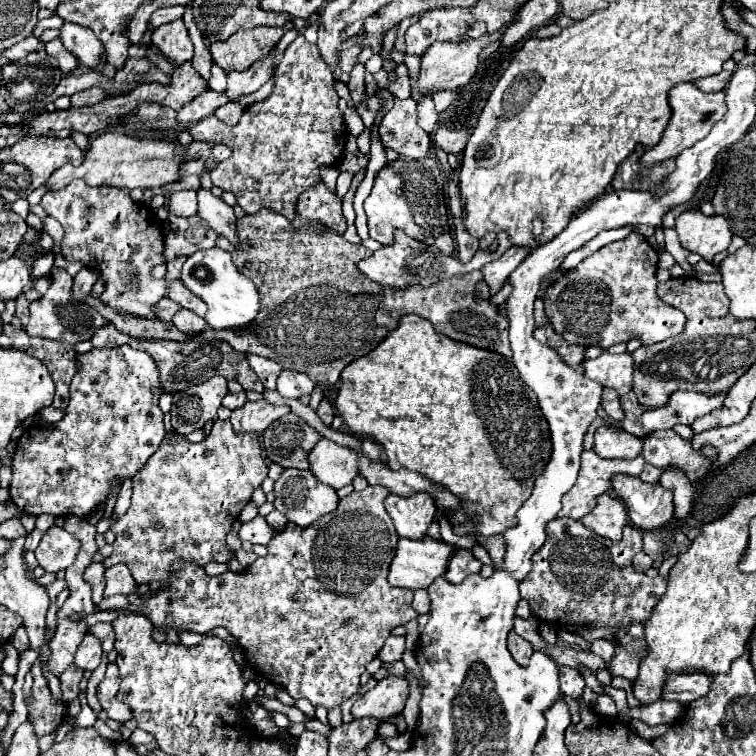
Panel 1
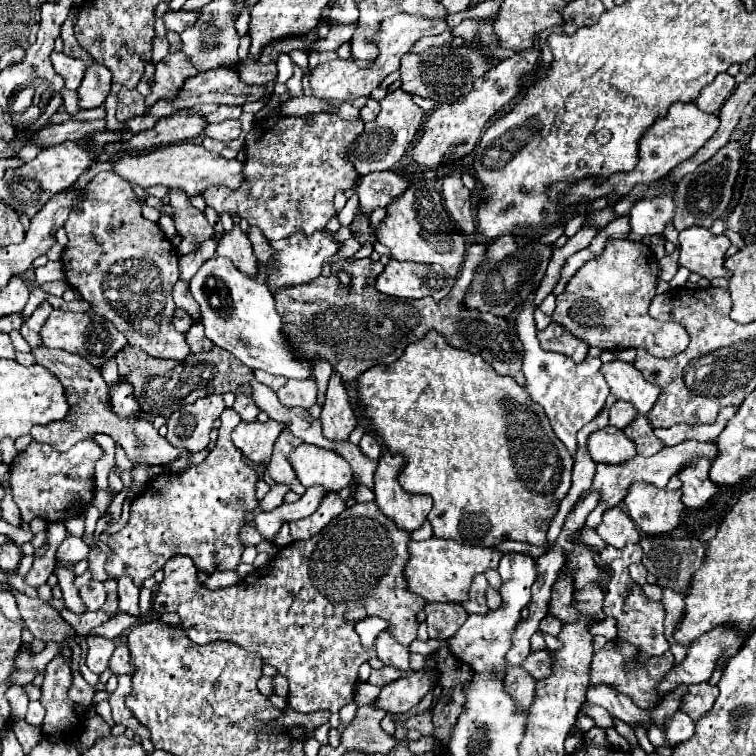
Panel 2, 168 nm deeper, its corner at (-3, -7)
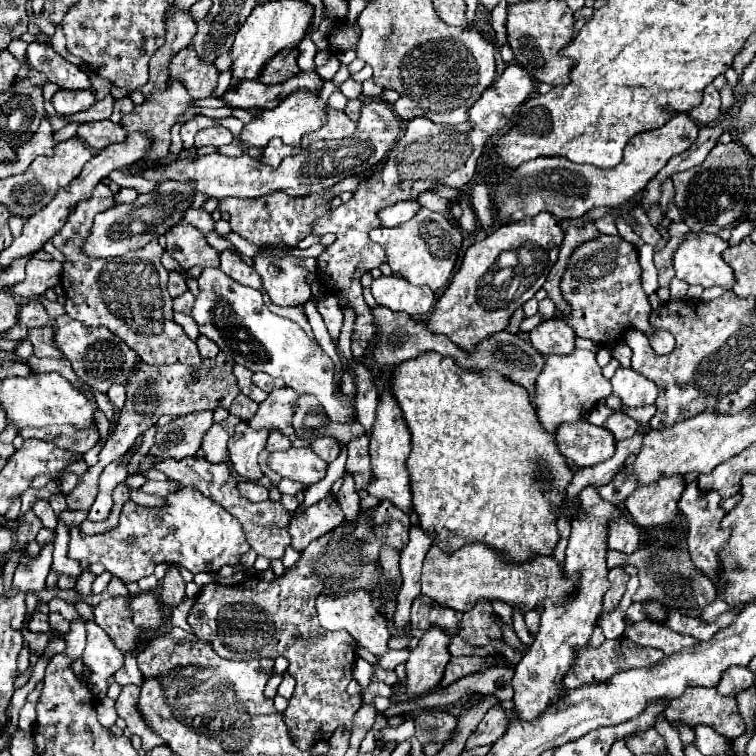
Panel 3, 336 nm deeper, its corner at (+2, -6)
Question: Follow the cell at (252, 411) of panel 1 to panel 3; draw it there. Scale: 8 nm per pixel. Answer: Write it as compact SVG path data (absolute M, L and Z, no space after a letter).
M240 422L228 440L228 454L234 472L244 480L258 480L262 476L258 454L266 448L270 432L254 432L246 422Z

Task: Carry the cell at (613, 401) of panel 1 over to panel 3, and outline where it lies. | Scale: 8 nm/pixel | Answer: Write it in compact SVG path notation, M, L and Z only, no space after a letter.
M616 410L604 424L604 428L608 428L616 440L626 440L630 438L636 430L638 430L638 422L634 418L630 418L626 412Z

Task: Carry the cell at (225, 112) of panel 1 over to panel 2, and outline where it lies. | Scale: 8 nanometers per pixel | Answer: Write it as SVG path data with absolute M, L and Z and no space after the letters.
M235 119L235 121L223 121L219 125L207 125L205 135L211 139L227 143L227 141L233 141L241 135L241 123Z

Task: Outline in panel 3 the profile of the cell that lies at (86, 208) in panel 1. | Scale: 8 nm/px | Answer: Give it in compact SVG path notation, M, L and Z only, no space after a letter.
M100 182L90 200L76 204L62 226L62 230L52 238L54 246L66 256L62 268L62 288L66 294L66 314L86 326L106 326L116 336L120 336L146 364L188 364L198 366L200 354L196 342L186 336L180 324L172 320L172 298L166 290L168 270L162 266L160 256L164 248L158 240L150 240L144 250L134 250L120 260L90 260L82 252L86 236L94 224L94 216L116 204L114 192L108 184Z

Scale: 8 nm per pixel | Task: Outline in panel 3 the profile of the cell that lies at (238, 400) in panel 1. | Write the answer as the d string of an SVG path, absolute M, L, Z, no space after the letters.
M238 394L236 396L236 400L230 404L230 414L234 414L234 416L238 416L240 420L250 420L250 416L254 416L254 412L258 410L258 404L254 402L254 400L250 400L250 398L246 398L244 394Z

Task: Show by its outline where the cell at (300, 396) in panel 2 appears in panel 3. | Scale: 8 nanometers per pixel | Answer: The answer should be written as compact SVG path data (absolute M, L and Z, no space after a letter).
M284 386L280 390L272 390L268 394L268 398L260 404L256 416L252 420L248 420L248 424L256 430L260 430L260 428L280 430L290 436L290 434L294 434L292 416L294 416L296 400L298 400L298 392L294 392L294 388Z

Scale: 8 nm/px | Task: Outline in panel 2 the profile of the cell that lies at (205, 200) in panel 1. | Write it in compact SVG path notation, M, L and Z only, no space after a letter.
M239 225L233 227L233 231L225 233L223 239L217 243L217 255L219 257L227 257L233 261L233 265L249 275L255 277L257 275L257 259L253 255L251 249L251 241L247 239L247 235L239 229Z

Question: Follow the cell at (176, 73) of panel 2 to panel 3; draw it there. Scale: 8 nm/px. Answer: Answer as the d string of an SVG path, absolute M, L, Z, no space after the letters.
M168 80L168 84L164 88L154 90L140 106L136 106L130 114L122 116L122 124L128 128L128 132L144 132L148 138L152 138L152 148L150 152L144 156L144 160L156 162L160 158L168 156L168 146L170 146L170 128L178 122L178 118L192 106L210 106L210 108L218 108L218 106L226 106L226 102L214 102L214 100L190 100L190 94L186 92L186 88L182 88L182 82L178 80Z

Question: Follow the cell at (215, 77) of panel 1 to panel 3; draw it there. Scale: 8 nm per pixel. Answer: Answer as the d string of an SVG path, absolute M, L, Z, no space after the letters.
M176 123L171 128L171 142L169 146L169 151L172 154L178 155L182 150L182 140L180 136L180 130L181 130L182 124Z

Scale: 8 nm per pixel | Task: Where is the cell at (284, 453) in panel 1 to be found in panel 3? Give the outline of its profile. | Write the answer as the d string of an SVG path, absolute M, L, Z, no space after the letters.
M270 432L270 436L268 436L268 446L266 446L268 452L288 450L288 448L292 448L292 442L290 442L290 438L288 438L286 434L282 434L282 432Z

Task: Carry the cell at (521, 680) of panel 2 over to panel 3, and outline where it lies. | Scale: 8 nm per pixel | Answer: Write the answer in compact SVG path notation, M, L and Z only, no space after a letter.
M496 704L486 712L486 716L478 724L478 730L474 732L474 736L466 742L466 748L494 744L506 732L506 728L508 728L508 710L500 704Z

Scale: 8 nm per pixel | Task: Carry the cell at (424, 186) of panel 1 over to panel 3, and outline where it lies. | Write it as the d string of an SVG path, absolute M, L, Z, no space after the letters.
M420 208L414 218L396 228L380 226L372 230L370 238L386 250L386 258L392 272L402 274L410 284L428 284L432 290L438 290L448 282L462 246L460 230L440 212L432 212L428 208Z

